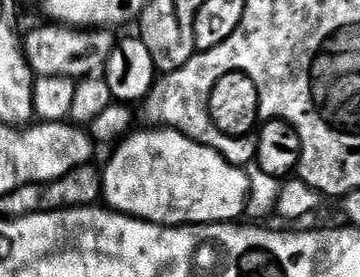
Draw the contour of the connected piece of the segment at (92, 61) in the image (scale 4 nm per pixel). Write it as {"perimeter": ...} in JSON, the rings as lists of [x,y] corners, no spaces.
{"perimeter":[[[53,22],[43,23],[43,28],[34,28],[30,33],[25,33],[22,49],[26,61],[35,77],[47,76],[56,78],[63,76],[75,82],[98,73],[106,67],[108,58],[112,54],[116,43],[113,31],[105,28],[68,28]]]}

